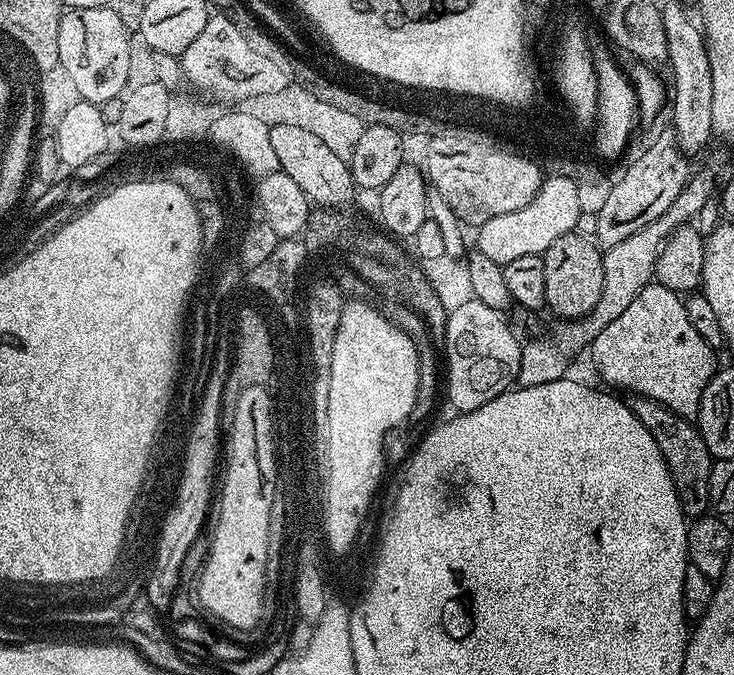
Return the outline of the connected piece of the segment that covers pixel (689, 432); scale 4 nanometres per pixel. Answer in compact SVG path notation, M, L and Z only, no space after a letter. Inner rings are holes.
M636 398L631 401L630 411L642 422L646 430L650 430L652 441L658 442L658 450L662 450L662 458L670 470L670 478L674 482L674 490L678 494L678 502L684 515L699 518L709 515L710 502L710 470L714 457L702 438L699 427L691 419L674 414L660 404L650 400Z

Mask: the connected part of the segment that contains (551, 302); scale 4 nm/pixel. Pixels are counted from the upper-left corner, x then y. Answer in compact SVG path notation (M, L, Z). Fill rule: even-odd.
M569 234L558 238L544 253L546 266L546 308L556 318L579 320L592 312L602 294L602 266L604 258L595 243L581 236Z

